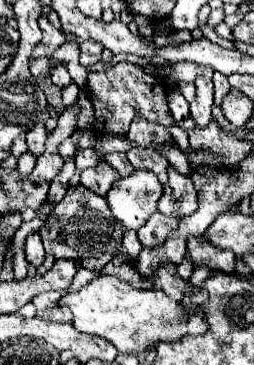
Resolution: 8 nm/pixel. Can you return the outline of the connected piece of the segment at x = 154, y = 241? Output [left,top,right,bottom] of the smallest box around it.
[137,212,177,248]

